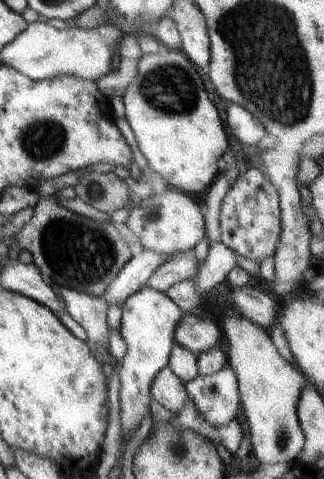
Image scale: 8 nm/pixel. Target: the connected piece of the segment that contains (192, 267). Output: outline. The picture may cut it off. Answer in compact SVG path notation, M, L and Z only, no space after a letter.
M195 251L175 254L157 269L155 275L148 281L147 286L165 293L172 285L196 276L199 271L197 262Z

